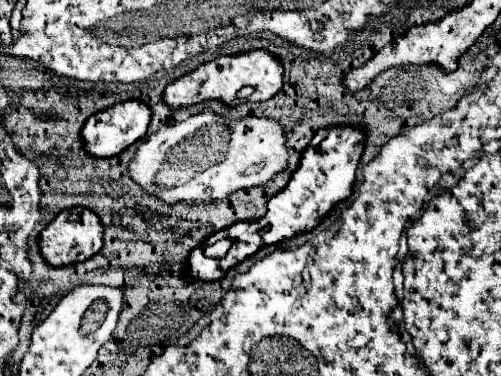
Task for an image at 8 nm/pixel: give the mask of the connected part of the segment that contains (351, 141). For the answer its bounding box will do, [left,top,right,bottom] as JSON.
[186,125,366,281]

